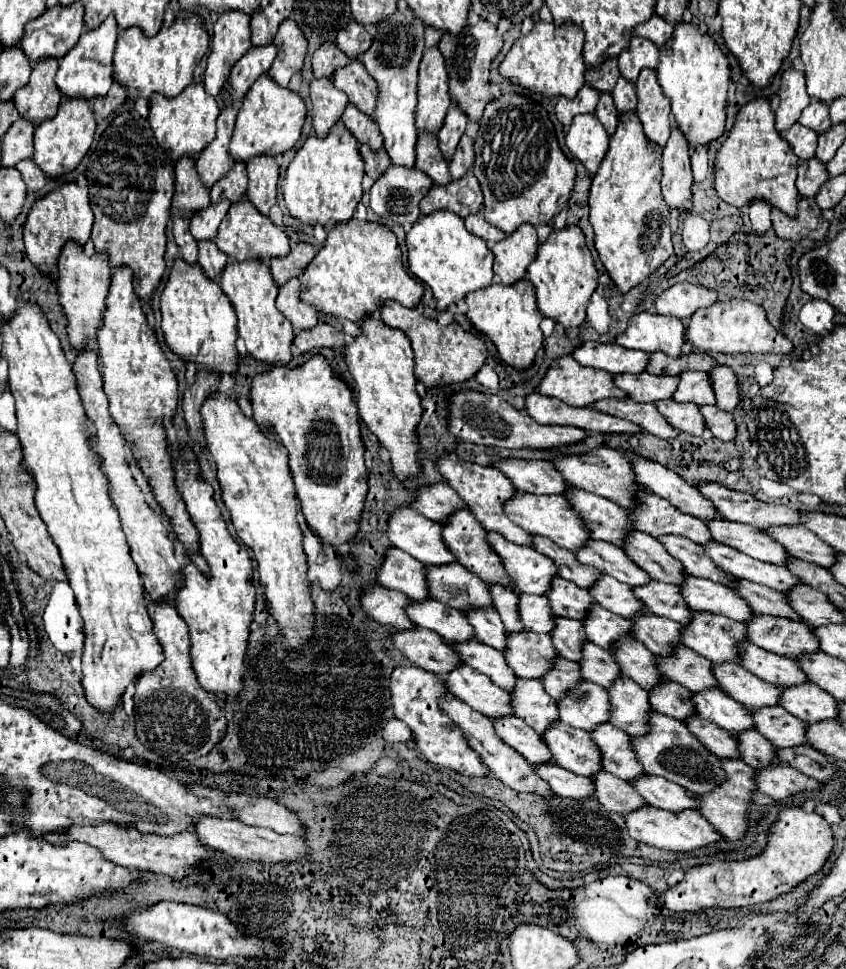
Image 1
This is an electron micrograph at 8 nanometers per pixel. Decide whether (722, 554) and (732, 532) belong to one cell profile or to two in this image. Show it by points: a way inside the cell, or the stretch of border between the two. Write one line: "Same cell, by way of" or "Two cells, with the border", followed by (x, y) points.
Two cells, with the border (714, 540), (728, 545), (732, 549), (736, 549), (737, 552), (745, 553), (758, 561), (765, 561), (766, 563), (782, 567), (787, 566)

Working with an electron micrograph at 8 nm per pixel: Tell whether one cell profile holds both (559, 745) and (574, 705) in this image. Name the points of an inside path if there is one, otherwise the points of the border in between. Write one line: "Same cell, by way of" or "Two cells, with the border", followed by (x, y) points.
Two cells, with the border (560, 722), (564, 722), (566, 725), (571, 725), (572, 727), (577, 727), (578, 729), (583, 729), (584, 731), (591, 732)

